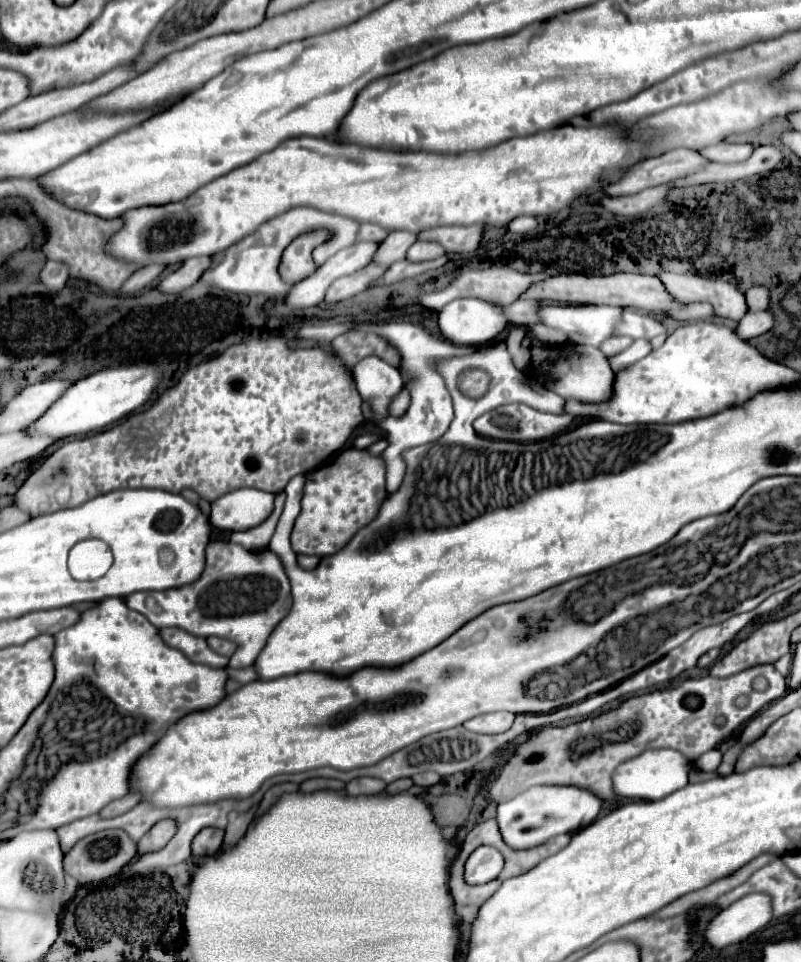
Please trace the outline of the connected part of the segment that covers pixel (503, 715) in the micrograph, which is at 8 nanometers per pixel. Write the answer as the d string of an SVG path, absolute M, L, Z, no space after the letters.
M496 711L496 713L486 713L480 717L474 717L474 719L466 721L464 727L474 733L504 733L514 723L514 717L516 717L514 713Z

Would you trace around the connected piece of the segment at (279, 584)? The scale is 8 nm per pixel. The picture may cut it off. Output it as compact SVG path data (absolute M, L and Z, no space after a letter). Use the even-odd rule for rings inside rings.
M232 541L208 543L206 567L198 581L170 591L130 593L130 597L126 597L126 605L146 615L146 619L158 629L180 627L198 637L214 635L234 641L238 649L232 655L230 667L250 667L254 663L266 645L270 631L290 611L290 603L290 579L284 571L282 559L272 549L248 551ZM148 595L156 599L156 603L162 607L162 613L152 613L146 607L144 599Z

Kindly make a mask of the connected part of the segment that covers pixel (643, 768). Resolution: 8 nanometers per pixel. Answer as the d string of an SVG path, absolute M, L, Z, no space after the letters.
M648 749L648 751L640 753L638 757L618 765L618 769L614 771L614 777L612 777L614 791L626 799L658 801L658 799L668 797L670 793L682 789L684 785L688 785L688 771L690 771L690 763L686 761L686 757L682 753L678 753L674 749Z

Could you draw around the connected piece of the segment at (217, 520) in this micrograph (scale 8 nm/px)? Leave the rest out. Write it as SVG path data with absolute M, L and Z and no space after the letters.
M236 489L212 503L210 521L218 529L238 531L260 525L274 511L274 495L260 489Z

